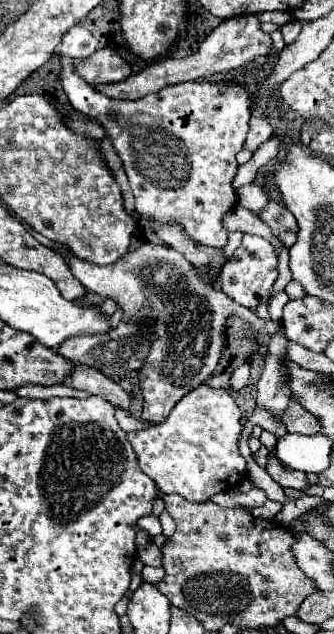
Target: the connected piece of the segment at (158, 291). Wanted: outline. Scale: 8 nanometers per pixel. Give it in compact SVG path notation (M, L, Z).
M144 244L108 266L88 264L74 256L70 260L70 272L88 290L104 298L114 298L126 314L124 320L134 322L140 312L144 316L156 318L158 322L166 320L166 342L160 340L158 328L146 364L140 370L140 388L144 396L142 420L148 422L162 422L182 396L212 376L222 356L222 330L228 316L238 316L248 322L250 328L258 330L260 342L270 340L276 336L276 332L282 332L280 322L258 318L252 310L232 302L218 288L206 286L206 292L186 292L190 284L196 284L196 274L176 274L176 264L172 264L172 254L166 246Z

